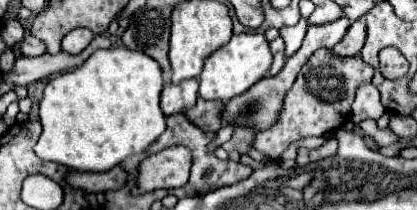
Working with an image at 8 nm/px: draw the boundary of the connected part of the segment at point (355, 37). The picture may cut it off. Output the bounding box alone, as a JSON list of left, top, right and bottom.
[331,19,367,55]

